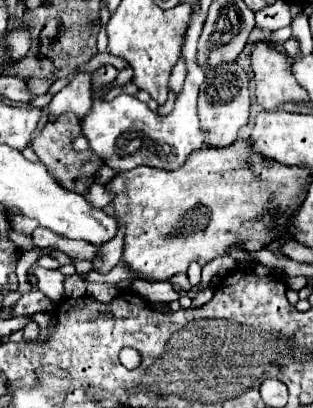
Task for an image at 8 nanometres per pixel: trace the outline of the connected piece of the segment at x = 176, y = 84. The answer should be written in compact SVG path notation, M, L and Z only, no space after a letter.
M180 57L180 61L176 63L176 67L174 67L174 71L172 71L172 77L170 77L170 89L174 91L176 97L180 95L180 89L182 89L182 85L184 85L186 73L188 73L186 61L184 61L184 57Z

